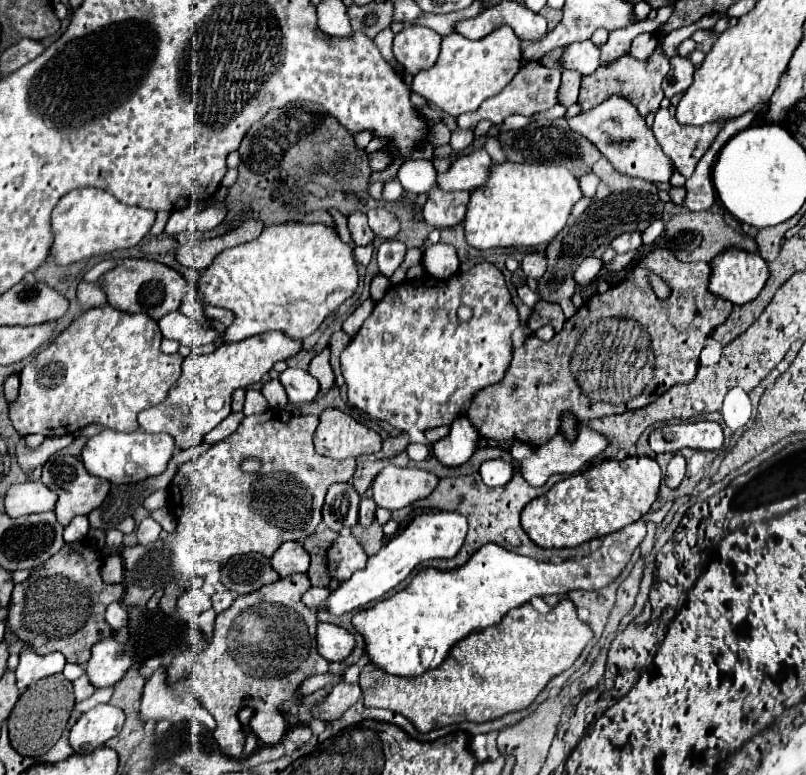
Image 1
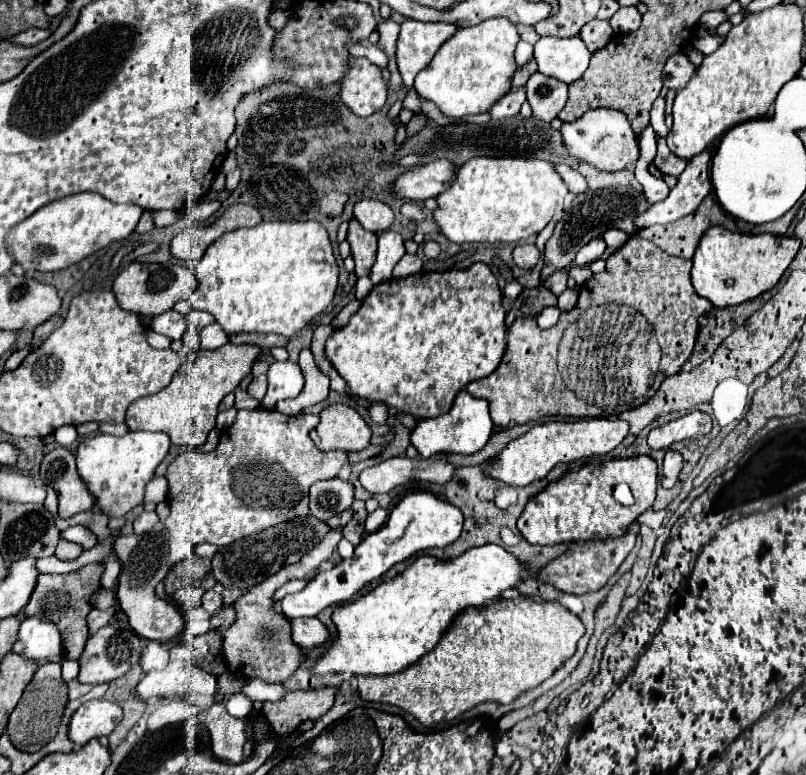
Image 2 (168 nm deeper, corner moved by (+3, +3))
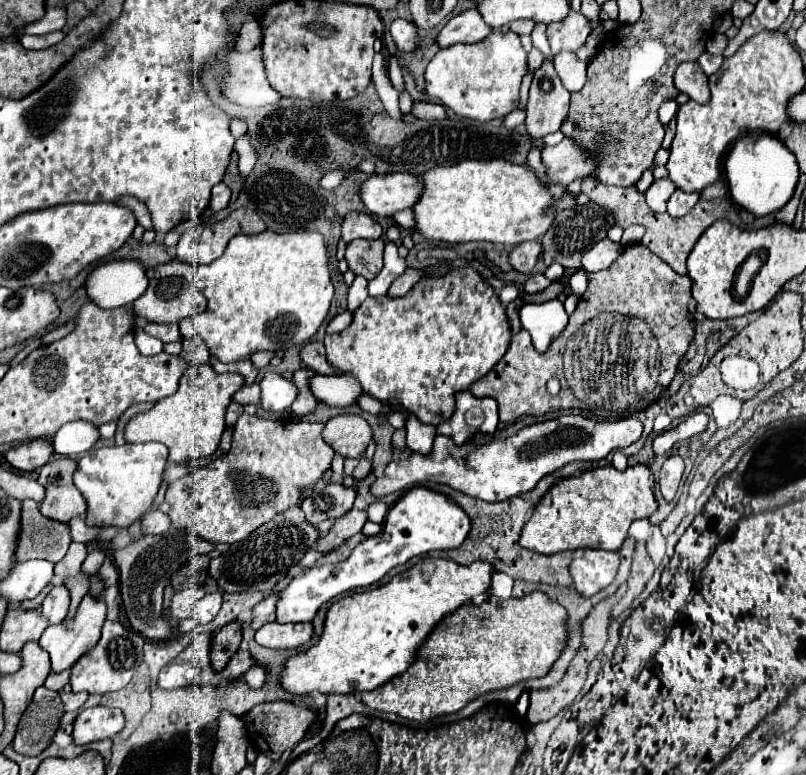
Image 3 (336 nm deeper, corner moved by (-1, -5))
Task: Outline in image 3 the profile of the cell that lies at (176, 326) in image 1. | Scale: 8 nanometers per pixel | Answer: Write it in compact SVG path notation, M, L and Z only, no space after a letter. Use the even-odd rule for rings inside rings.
M147 323L143 327L143 331L151 337L157 337L161 339L163 343L171 343L171 341L181 341L181 331L175 323L169 323L169 325L159 325L159 323Z

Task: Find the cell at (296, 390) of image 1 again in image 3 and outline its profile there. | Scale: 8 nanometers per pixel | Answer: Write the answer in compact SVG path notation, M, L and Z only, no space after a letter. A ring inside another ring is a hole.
M265 373L261 379L261 403L259 407L271 413L283 413L291 407L297 397L297 389L291 381L283 379L279 373Z

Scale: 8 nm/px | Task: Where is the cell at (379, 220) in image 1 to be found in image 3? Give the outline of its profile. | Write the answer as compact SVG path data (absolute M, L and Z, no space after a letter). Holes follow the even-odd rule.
M351 211L345 215L341 225L341 239L351 243L355 239L379 239L383 235L383 227L369 215Z

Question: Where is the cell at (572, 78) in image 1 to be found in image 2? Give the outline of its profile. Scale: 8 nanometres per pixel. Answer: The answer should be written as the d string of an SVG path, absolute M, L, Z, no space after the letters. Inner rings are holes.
M533 73L527 81L527 101L533 107L533 115L543 121L557 117L567 103L567 89L569 85L559 79Z

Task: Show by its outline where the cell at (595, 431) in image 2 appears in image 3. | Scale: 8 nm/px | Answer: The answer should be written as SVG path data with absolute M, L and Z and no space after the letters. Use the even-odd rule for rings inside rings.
M569 413L549 421L533 423L507 439L491 439L483 445L473 441L457 445L451 437L439 435L435 437L429 455L411 453L407 459L391 461L385 469L385 475L373 483L371 493L375 497L385 497L417 483L443 483L483 501L505 501L531 491L541 477L561 469L571 461L595 461L607 457L613 449L625 449L635 443L641 433L643 423L637 417L595 421L577 413Z

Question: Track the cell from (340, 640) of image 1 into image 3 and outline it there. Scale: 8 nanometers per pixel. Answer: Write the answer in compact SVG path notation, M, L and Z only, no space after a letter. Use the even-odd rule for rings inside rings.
M267 623L255 633L255 641L271 649L295 649L305 645L313 635L311 623Z

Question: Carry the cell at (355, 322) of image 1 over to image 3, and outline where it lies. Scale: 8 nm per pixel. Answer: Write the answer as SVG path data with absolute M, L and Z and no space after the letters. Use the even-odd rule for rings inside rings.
M343 311L343 313L335 315L335 317L327 323L327 333L339 333L339 331L347 329L349 323L351 323L351 317L353 317L351 311Z

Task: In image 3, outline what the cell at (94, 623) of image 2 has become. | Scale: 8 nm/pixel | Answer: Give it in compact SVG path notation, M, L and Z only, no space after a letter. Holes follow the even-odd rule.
M87 593L83 597L83 601L79 603L73 619L65 619L65 621L61 621L57 625L49 625L45 629L39 643L51 655L51 673L63 673L63 671L71 669L81 655L85 655L87 651L91 651L97 645L97 641L101 637L101 627L105 623L105 611L107 611L105 601L91 597L91 593Z

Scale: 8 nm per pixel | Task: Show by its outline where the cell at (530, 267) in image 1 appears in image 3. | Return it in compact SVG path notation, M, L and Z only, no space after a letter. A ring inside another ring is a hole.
M525 241L523 245L517 245L509 253L509 263L513 265L513 269L521 273L531 273L539 257L541 257L541 245L537 241Z

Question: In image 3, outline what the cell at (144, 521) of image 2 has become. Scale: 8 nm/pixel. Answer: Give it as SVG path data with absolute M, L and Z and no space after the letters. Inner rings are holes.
M151 509L143 515L141 519L141 531L143 535L161 535L171 527L171 521L165 513L161 513L159 509Z

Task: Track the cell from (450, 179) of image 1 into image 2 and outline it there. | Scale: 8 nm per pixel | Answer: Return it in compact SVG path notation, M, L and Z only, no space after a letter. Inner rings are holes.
M437 159L427 165L417 165L395 181L393 193L411 201L425 201L429 197L437 197L455 181L455 169L457 165L449 159Z

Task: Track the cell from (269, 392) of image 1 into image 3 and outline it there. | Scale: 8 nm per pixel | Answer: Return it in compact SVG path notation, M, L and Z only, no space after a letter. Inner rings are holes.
M259 383L243 385L239 391L233 393L233 401L247 405L247 403L259 403Z

